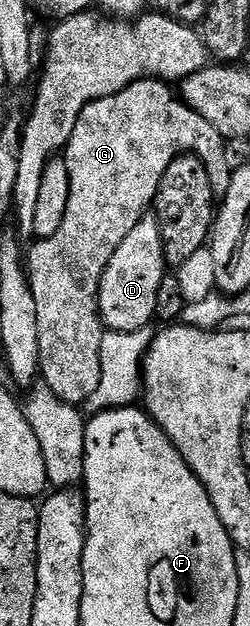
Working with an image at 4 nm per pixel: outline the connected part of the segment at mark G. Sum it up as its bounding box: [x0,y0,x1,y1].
[25,80,233,405]

